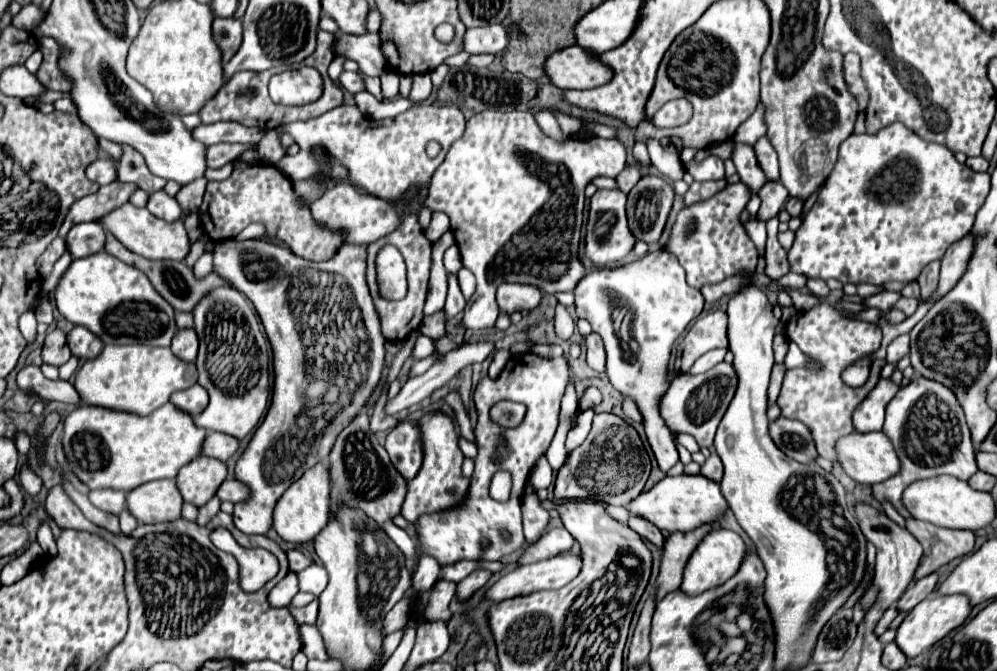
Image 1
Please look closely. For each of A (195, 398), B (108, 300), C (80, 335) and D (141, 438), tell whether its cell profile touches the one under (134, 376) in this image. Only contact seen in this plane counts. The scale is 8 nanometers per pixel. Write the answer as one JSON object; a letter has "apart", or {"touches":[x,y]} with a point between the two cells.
{"A":{"touches":[182,389]},"B":{"touches":[137,343]},"C":{"touches":[96,355]},"D":{"touches":[125,410]}}

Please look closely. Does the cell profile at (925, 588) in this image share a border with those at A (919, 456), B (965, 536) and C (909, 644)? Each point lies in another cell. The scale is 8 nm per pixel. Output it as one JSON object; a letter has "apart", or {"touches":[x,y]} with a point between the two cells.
{"A":"apart","B":{"touches":[925,575]},"C":{"touches":[921,601]}}

